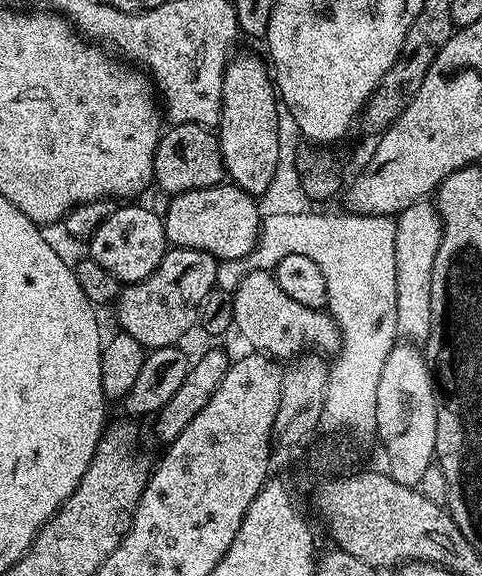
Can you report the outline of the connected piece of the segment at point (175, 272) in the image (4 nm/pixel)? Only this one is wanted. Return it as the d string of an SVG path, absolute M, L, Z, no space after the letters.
M170 248L160 260L156 272L139 282L123 285L112 311L118 317L117 329L138 340L147 351L181 343L182 337L195 329L201 300L215 288L219 259L192 248Z

